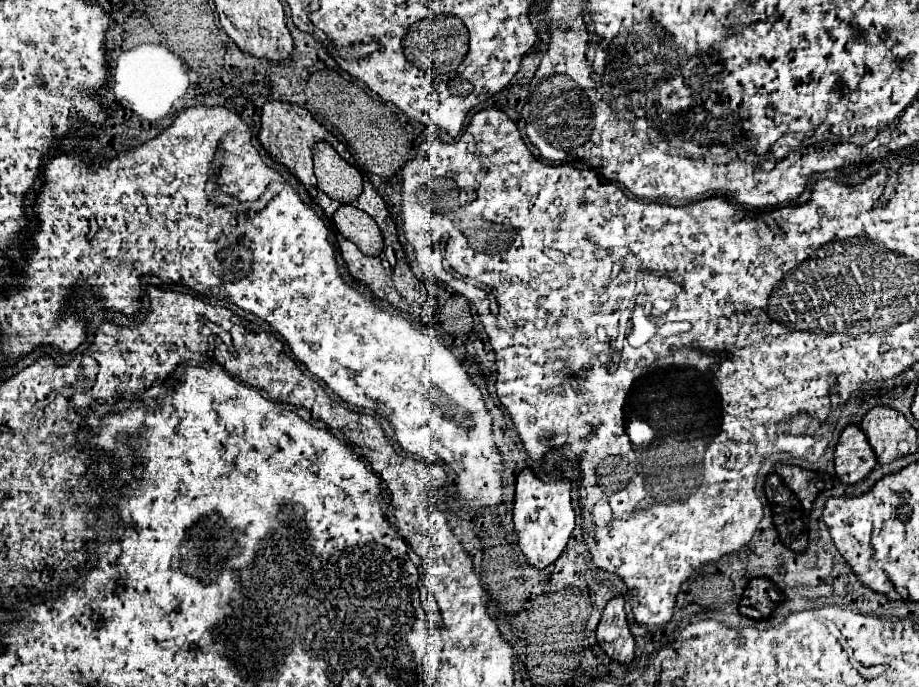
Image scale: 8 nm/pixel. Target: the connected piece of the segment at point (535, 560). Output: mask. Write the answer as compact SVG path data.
M557 466L549 476L537 476L531 468L523 468L515 480L513 522L519 536L521 552L533 566L547 566L559 558L575 528L575 512L571 506L571 480Z

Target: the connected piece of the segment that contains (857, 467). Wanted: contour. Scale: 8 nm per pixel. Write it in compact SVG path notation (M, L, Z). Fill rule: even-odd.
M857 424L845 426L835 446L835 470L841 482L855 484L875 466L875 452Z

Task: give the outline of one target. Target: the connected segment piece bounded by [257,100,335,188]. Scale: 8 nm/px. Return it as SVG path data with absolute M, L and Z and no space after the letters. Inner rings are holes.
M271 100L271 102L265 102L263 106L261 132L257 138L265 146L265 150L271 156L279 158L279 162L285 164L291 172L295 172L299 182L307 188L317 184L317 178L313 174L313 160L309 158L309 138L335 138L335 136L321 122L317 122L309 110L291 102Z

